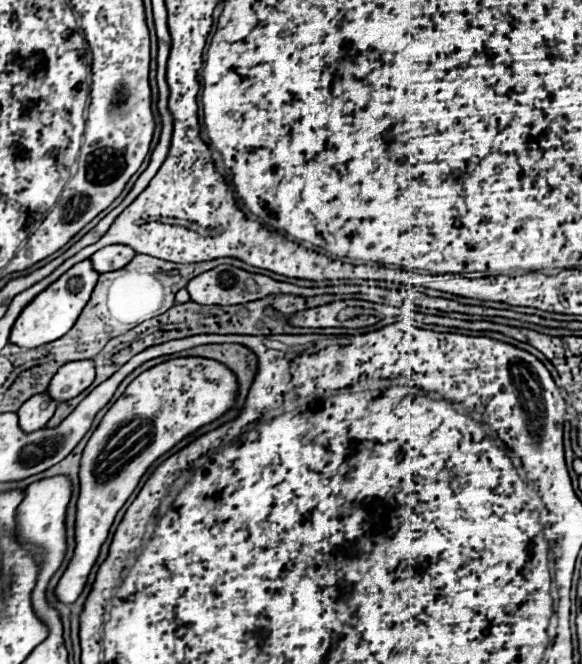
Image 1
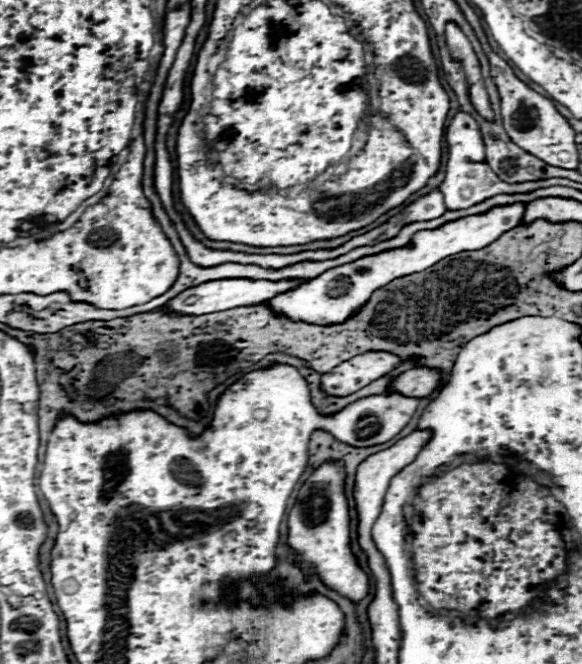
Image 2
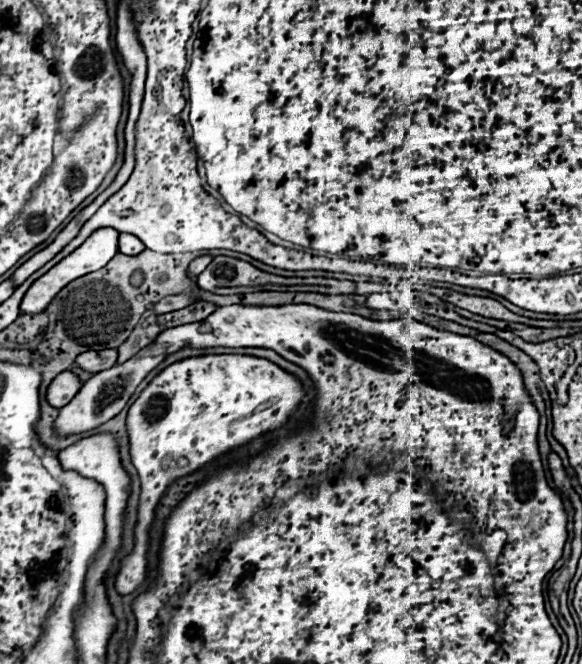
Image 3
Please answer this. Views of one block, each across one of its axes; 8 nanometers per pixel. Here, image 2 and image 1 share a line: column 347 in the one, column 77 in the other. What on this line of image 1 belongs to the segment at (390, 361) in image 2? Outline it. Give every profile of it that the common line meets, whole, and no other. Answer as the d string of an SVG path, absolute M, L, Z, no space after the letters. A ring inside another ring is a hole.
M92 360L68 362L52 378L52 382L48 386L48 396L56 402L72 400L94 382L94 374L96 372L94 372Z

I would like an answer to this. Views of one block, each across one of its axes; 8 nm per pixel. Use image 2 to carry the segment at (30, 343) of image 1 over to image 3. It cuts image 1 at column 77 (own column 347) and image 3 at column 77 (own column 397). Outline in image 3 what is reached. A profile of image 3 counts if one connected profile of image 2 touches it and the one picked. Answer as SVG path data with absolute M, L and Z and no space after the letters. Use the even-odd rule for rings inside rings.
M100 228L96 230L80 248L76 248L70 256L66 256L64 260L60 260L54 268L50 268L42 278L38 278L30 288L28 288L28 294L24 294L22 298L22 304L20 304L20 312L22 314L42 314L50 304L52 300L56 298L56 294L66 286L70 284L74 278L80 278L84 274L90 274L90 272L96 272L100 268L104 268L114 256L116 256L116 238L118 238L120 232L112 230L112 228Z

